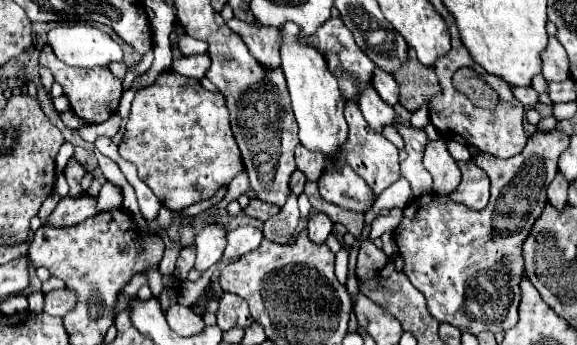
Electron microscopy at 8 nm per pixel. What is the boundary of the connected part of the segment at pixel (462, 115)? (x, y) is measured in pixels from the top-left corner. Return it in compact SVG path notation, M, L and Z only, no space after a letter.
M458 27L456 29L456 37L452 37L452 49L442 55L436 61L436 75L440 81L440 95L436 99L432 99L430 103L430 123L440 131L442 139L452 139L458 141L462 145L472 145L478 147L484 153L490 153L494 157L512 157L516 153L520 153L526 145L526 135L524 135L524 105L510 93L508 83L504 83L504 79L496 79L496 75L490 75L486 81L492 85L492 89L498 93L498 105L494 111L486 111L476 107L464 93L460 93L454 85L452 85L452 75L460 69L460 67L472 67L474 69L474 59L468 55L468 49L464 47L460 35L458 35Z

